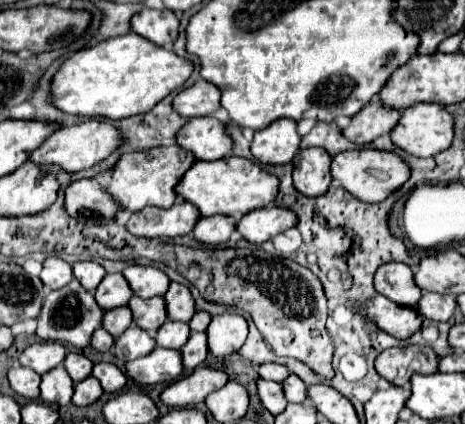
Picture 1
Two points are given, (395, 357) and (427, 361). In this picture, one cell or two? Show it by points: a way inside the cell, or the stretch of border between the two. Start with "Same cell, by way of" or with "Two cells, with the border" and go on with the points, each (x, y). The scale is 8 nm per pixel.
Same cell, by way of (411, 355)

